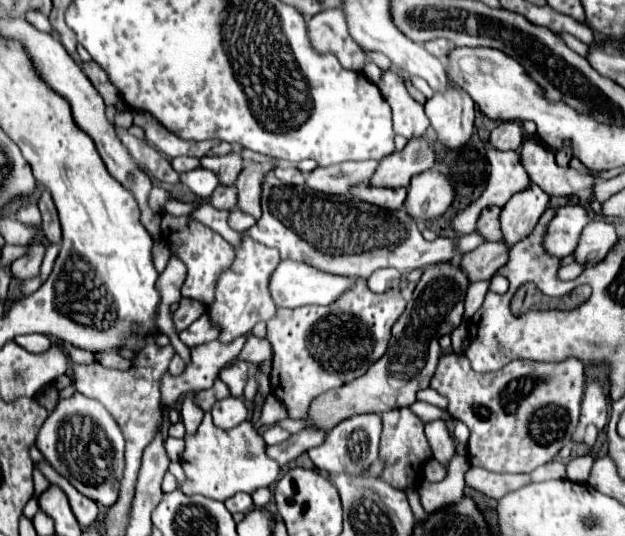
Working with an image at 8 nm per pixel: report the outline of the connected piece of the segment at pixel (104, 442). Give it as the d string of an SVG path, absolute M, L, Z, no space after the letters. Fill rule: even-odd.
M73 393L69 399L61 399L45 419L35 445L51 463L51 467L67 481L71 481L75 489L79 489L79 493L105 507L111 507L115 503L115 499L119 497L119 479L123 477L125 439L115 419L111 419L109 411L99 401L89 399L81 393ZM71 417L83 419L83 423L75 431L71 431Z

